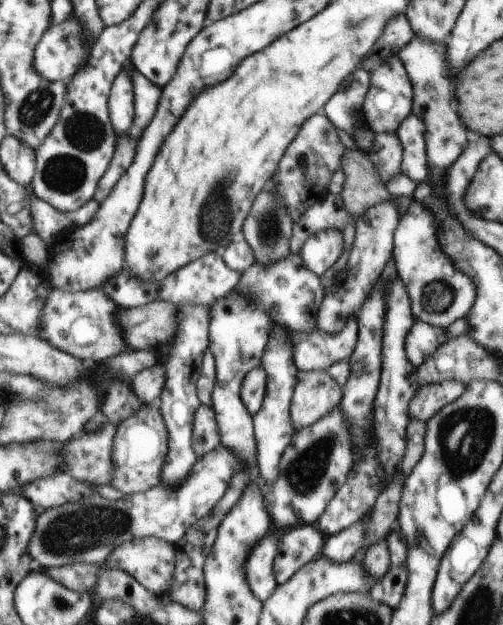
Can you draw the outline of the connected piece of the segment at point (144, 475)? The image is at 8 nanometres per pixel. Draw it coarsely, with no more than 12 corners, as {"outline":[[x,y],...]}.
{"outline":[[158,403],[116,428],[110,484],[125,495],[160,484],[168,430]]}

